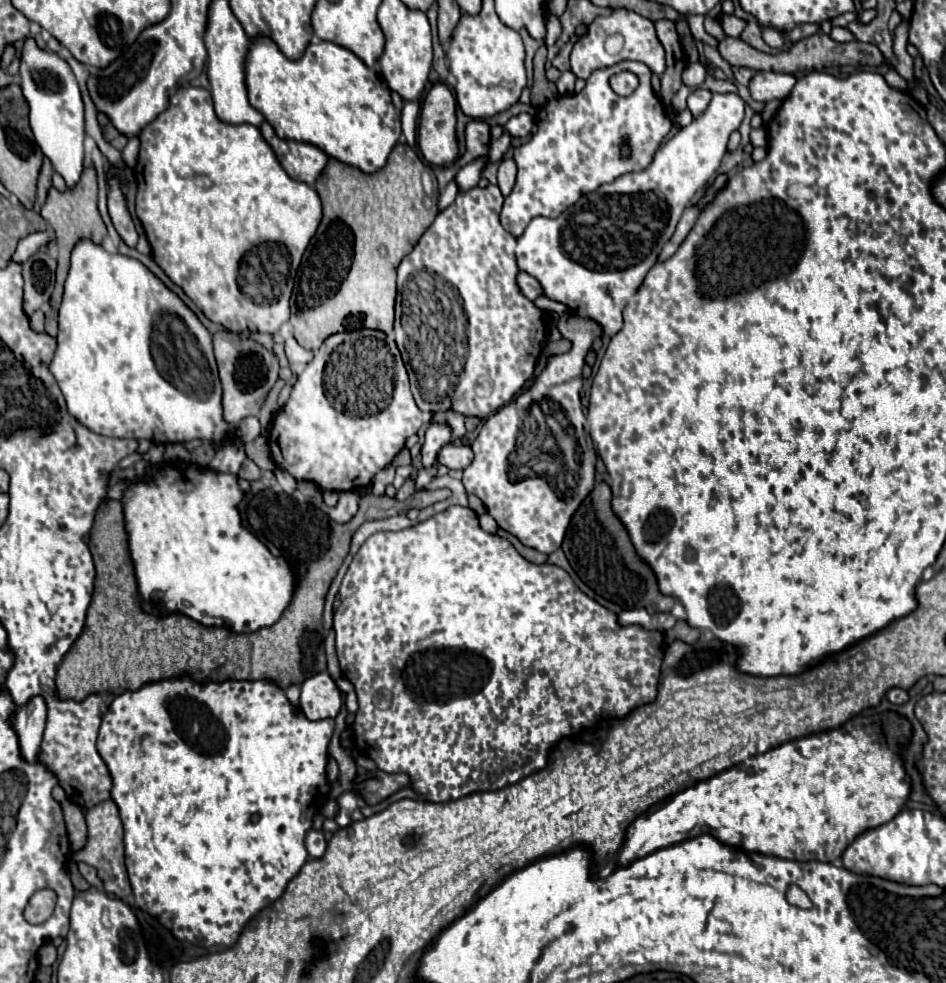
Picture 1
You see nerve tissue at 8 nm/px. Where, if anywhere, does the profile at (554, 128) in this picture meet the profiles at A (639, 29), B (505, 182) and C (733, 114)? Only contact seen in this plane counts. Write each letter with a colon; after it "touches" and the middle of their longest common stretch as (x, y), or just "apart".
A: touches (621, 61)
B: touches (515, 177)
C: touches (593, 191)

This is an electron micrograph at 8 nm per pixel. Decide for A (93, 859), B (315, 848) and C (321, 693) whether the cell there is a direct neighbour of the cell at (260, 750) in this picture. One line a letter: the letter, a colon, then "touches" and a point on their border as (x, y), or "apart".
A: touches (123, 845)
B: touches (305, 845)
C: touches (316, 720)

